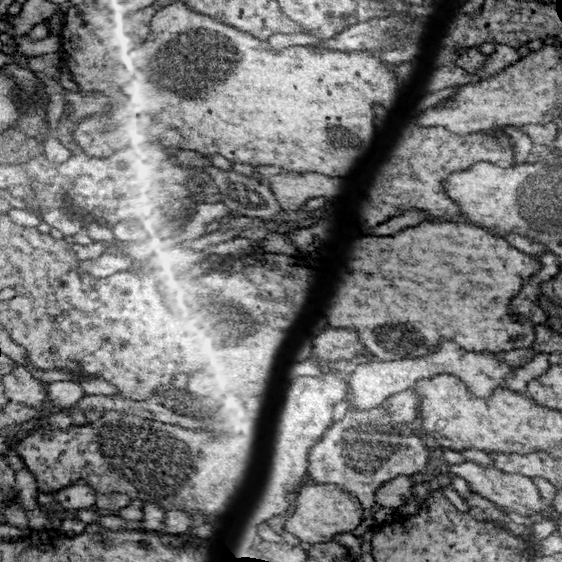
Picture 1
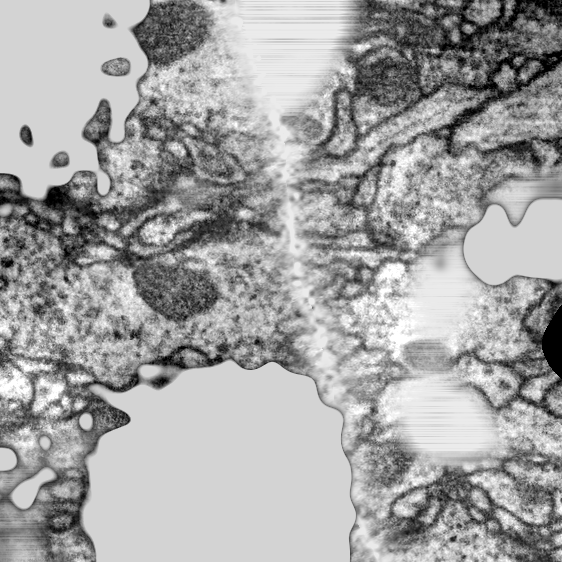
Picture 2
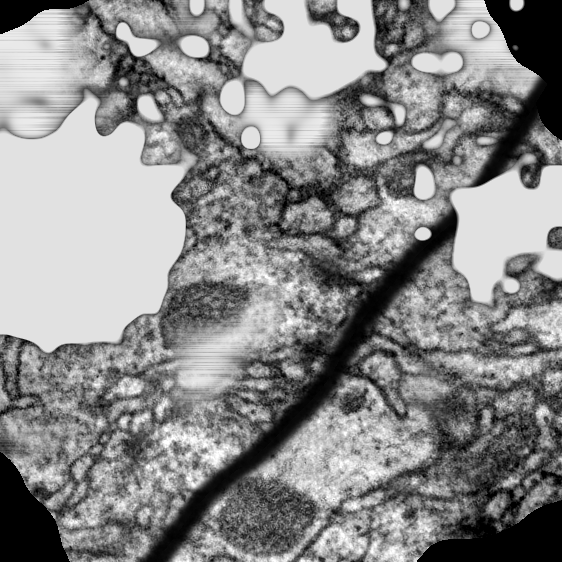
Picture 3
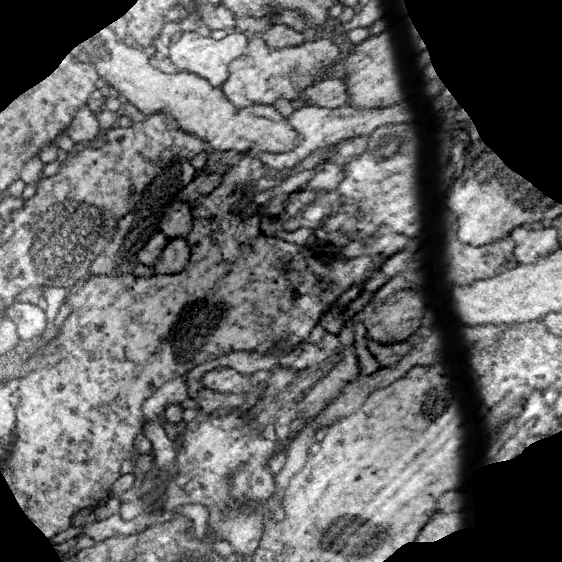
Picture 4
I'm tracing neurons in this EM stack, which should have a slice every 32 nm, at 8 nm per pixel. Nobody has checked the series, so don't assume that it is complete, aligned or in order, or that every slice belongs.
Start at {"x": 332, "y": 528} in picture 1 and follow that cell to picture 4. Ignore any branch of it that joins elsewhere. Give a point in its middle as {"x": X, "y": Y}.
{"x": 207, "y": 58}

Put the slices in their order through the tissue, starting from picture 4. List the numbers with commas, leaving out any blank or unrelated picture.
4, 2, 1, 3

